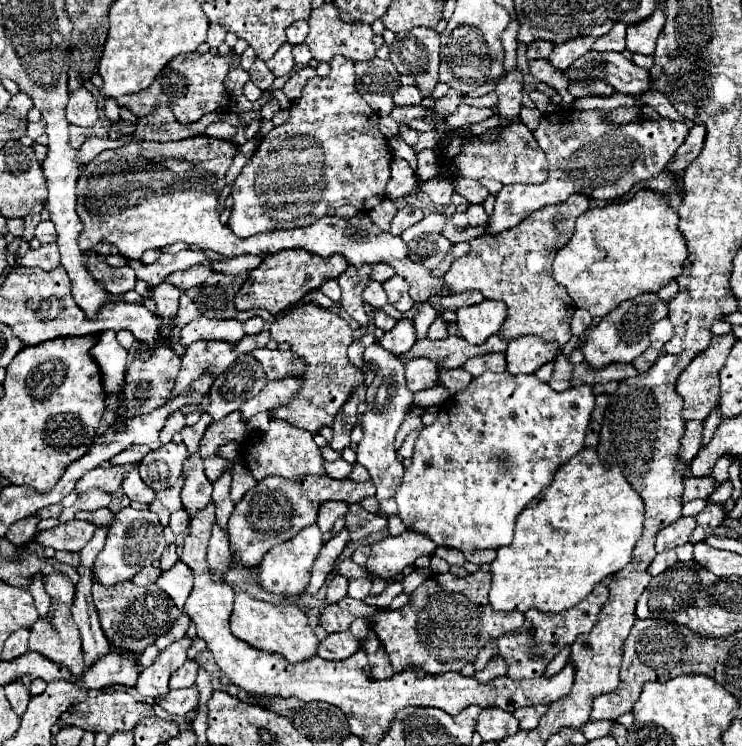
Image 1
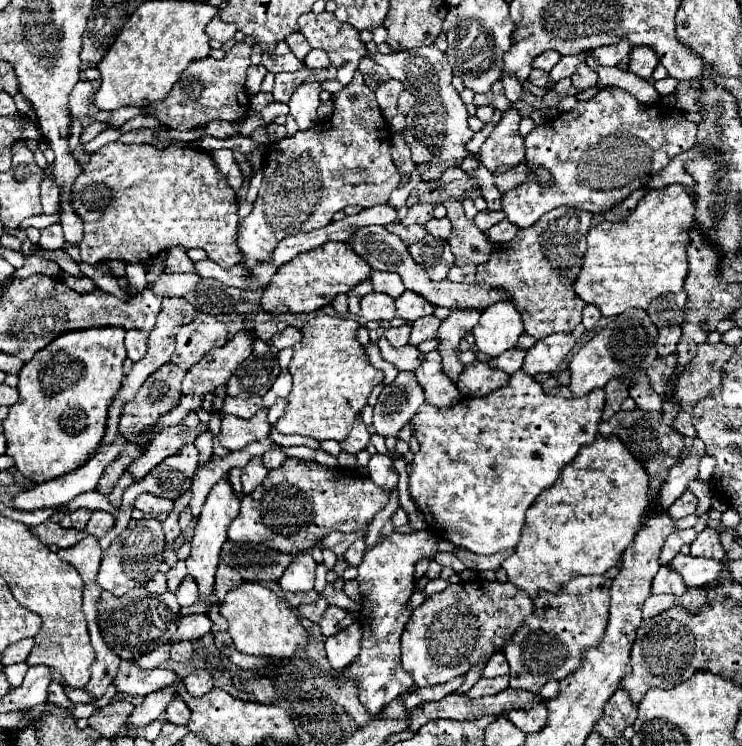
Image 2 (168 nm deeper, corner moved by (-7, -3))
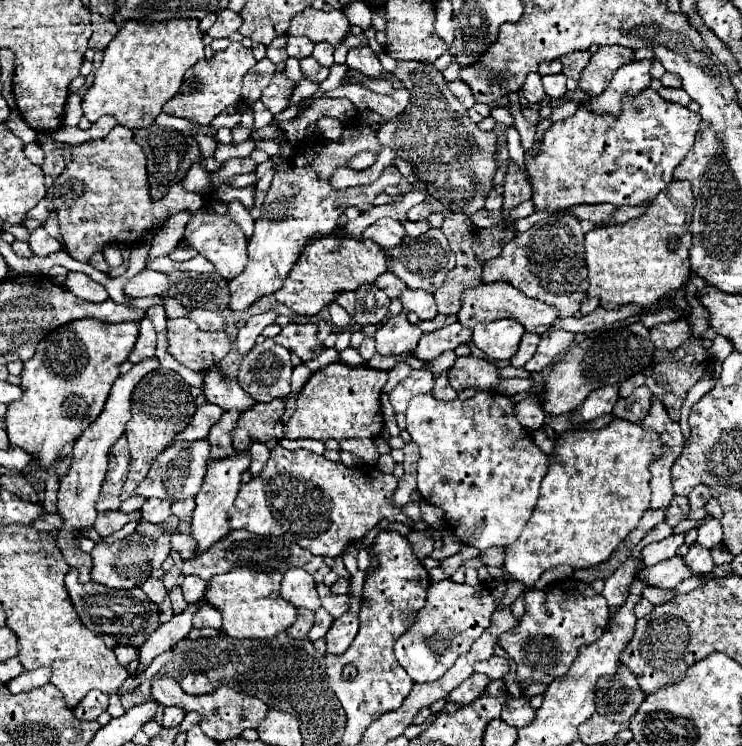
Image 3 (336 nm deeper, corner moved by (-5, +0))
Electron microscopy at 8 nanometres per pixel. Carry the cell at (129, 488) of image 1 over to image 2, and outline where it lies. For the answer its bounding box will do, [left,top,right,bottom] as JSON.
[135,493,173,517]

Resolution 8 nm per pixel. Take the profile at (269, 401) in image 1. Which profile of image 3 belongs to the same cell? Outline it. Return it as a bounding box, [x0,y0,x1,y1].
[203,366,253,412]

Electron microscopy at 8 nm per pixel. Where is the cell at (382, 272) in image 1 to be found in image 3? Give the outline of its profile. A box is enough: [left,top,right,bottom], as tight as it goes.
[375,272,407,298]

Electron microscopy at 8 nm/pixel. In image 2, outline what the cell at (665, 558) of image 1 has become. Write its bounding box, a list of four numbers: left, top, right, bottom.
[653,565,685,595]

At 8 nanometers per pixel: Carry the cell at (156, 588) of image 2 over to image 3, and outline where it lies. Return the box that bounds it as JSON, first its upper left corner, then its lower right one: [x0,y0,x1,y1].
[141,578,167,606]

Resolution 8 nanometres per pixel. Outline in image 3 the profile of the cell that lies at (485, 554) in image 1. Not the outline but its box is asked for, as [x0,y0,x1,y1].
[481,548,505,566]

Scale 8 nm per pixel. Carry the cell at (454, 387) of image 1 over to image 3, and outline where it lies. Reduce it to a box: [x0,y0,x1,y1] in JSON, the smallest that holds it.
[413,322,473,360]

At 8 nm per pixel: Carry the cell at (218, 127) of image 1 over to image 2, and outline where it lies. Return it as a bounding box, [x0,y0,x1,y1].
[261,103,289,123]

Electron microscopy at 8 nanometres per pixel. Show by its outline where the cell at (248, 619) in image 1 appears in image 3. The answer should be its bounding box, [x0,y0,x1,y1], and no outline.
[205,566,297,640]

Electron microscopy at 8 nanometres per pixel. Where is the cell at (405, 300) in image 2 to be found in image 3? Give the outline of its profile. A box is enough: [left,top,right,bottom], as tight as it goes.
[399,290,439,320]

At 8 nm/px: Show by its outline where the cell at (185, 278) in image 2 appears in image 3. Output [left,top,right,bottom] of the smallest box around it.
[123,270,169,298]

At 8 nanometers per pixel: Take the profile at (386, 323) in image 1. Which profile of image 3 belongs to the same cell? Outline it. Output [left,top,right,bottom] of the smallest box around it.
[375,314,423,356]

